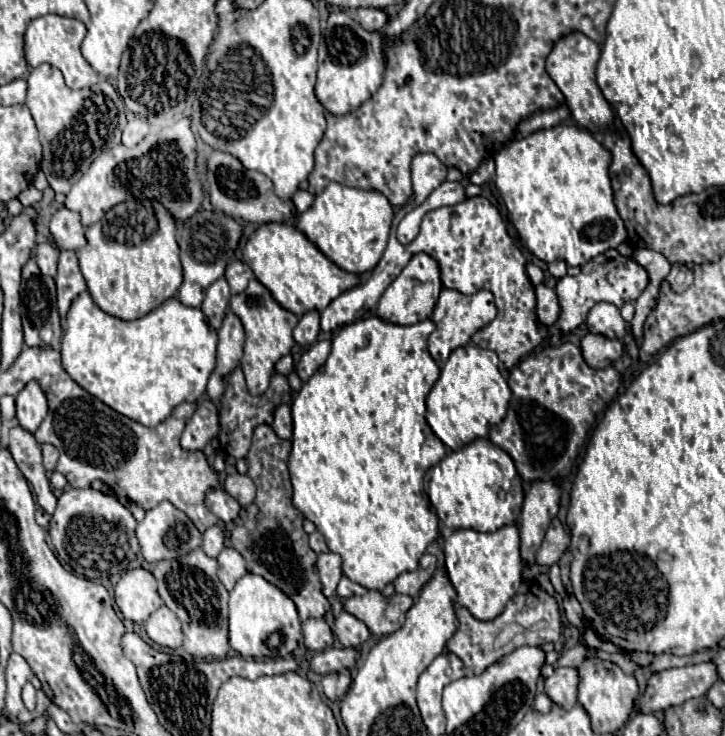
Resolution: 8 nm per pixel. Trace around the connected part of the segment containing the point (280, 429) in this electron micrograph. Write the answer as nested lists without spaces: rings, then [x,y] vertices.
[[[279,405],[275,409],[275,421],[273,421],[273,429],[281,439],[289,439],[293,433],[293,421],[291,421],[291,407],[289,405]]]

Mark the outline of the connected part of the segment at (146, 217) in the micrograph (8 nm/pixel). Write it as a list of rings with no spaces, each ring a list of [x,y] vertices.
[[[131,201],[115,205],[101,221],[93,223],[85,231],[87,245],[79,249],[79,267],[87,281],[87,289],[93,297],[93,301],[109,315],[119,319],[139,319],[159,305],[163,305],[167,299],[175,297],[181,283],[183,283],[183,269],[179,261],[179,245],[177,245],[177,223],[169,213],[165,213],[165,207],[155,205],[153,211],[147,211],[141,205],[135,205]]]

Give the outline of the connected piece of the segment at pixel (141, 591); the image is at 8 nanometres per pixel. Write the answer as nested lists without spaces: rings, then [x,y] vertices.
[[[139,567],[127,571],[115,585],[115,601],[125,619],[143,623],[153,611],[159,609],[161,597],[151,571]]]

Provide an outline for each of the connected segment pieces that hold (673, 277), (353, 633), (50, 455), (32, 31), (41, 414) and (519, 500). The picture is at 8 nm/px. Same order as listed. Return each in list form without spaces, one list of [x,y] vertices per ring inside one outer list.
[[[673,265],[667,281],[675,293],[683,293],[693,283],[693,273],[685,265]]]
[[[345,609],[335,619],[335,635],[339,637],[343,647],[359,647],[359,645],[363,645],[371,637],[367,625],[357,621]]]
[[[43,445],[41,449],[43,449],[43,465],[45,465],[45,471],[47,473],[53,473],[55,467],[57,467],[59,453],[57,453],[57,449],[53,445]]]
[[[43,15],[43,17],[33,19],[25,31],[25,59],[27,59],[29,67],[49,63],[49,65],[61,69],[65,83],[71,89],[83,89],[83,87],[95,85],[99,81],[99,77],[79,51],[85,33],[87,33],[85,25],[77,19],[67,19],[61,15]]]
[[[29,383],[17,397],[17,421],[29,433],[35,433],[47,415],[47,399],[37,383]]]
[[[475,439],[459,451],[451,451],[441,463],[443,479],[447,489],[457,499],[457,515],[449,517],[453,529],[475,529],[475,531],[497,531],[503,525],[515,523],[521,515],[525,497],[525,485],[519,477],[513,459],[493,445],[489,439]]]

